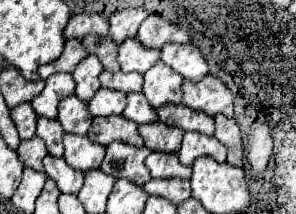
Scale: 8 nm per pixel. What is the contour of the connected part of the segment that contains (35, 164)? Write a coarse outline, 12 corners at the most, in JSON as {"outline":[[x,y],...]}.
{"outline":[[42,139],[20,141],[18,157],[24,167],[44,171],[48,155]]}

